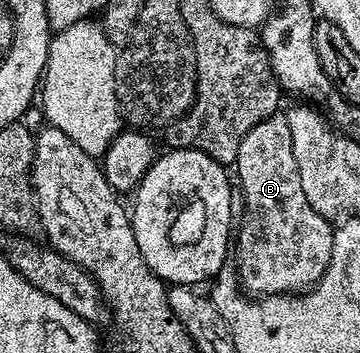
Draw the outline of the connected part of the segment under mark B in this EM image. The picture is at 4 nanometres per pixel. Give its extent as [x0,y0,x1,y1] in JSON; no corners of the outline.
[236,113,335,297]

